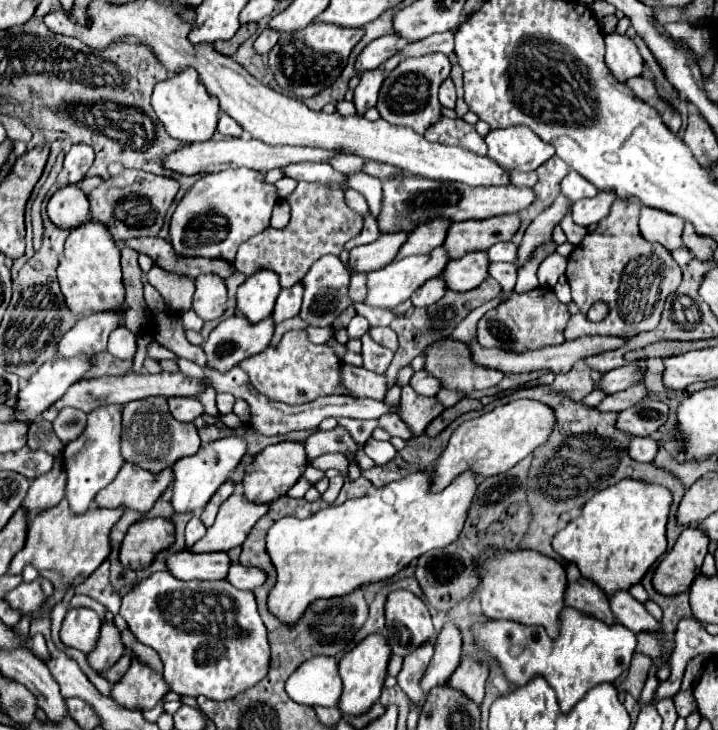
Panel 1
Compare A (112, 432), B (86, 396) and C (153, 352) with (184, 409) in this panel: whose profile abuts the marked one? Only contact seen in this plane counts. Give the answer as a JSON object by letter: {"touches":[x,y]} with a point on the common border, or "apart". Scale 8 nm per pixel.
{"A":"apart","B":{"touches":[181,395]},"C":"apart"}

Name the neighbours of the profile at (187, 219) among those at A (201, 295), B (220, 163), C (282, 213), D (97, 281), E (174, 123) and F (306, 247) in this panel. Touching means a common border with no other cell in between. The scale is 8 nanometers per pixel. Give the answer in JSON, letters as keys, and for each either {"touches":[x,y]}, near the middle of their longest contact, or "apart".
{"A":"apart","B":{"touches":[237,168]},"C":{"touches":[271,212]},"D":"apart","E":"apart","F":{"touches":[248,239]}}

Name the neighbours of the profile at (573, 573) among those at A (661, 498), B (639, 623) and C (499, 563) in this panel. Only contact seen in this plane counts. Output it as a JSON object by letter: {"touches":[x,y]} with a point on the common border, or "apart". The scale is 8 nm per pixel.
{"A":{"touches":[587,578]},"B":{"touches":[611,610]},"C":{"touches":[565,586]}}

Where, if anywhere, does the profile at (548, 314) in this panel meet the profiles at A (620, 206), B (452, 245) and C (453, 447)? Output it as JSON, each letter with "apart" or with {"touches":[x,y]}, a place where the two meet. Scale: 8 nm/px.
{"A":{"touches":[565,328]},"B":"apart","C":"apart"}

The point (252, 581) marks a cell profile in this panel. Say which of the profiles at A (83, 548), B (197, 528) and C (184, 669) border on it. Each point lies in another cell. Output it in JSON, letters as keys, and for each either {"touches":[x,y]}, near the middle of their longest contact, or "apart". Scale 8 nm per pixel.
{"A":"apart","B":"apart","C":{"touches":[237,587]}}

